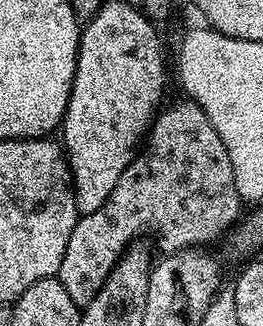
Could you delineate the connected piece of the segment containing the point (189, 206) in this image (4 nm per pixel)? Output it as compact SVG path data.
M185 102L174 103L167 111L162 109L157 112L144 146L140 153L135 154L128 169L120 173L120 181L116 181L116 189L108 193L108 201L104 201L96 213L79 215L72 229L72 237L68 237L68 249L64 249L64 261L60 261L56 277L64 285L68 297L72 297L80 309L88 306L92 297L96 297L118 264L118 258L141 236L138 235L141 231L155 231L158 234L158 247L162 253L202 249L210 245L206 243L220 238L226 226L228 231L231 224L243 214L244 200L238 196L236 181L232 177L232 161L228 161L228 149L224 149L220 133L212 129L208 113L204 113L198 103Z

